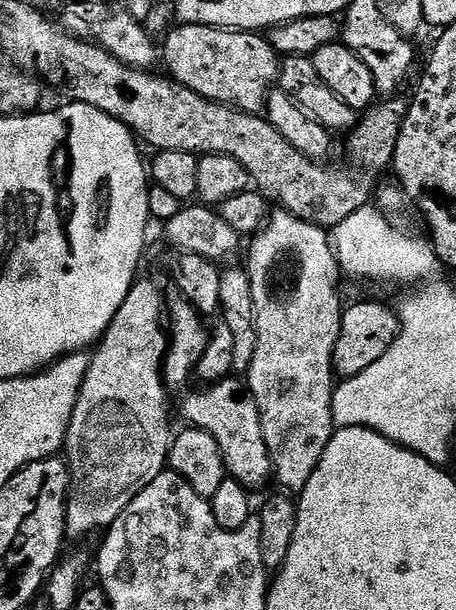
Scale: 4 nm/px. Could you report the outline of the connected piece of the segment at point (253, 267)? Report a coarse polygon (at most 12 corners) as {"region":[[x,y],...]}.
{"region":[[267,215],[246,269],[246,385],[275,481],[334,433],[342,271],[329,231]]}

